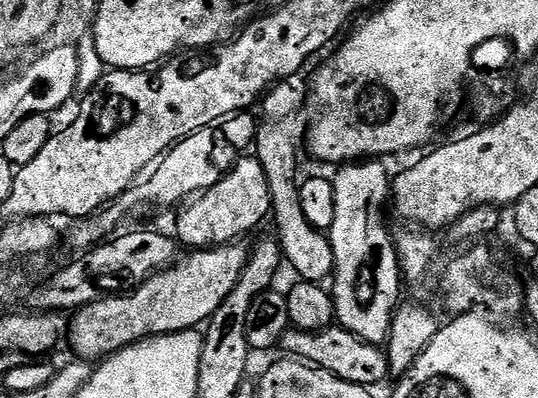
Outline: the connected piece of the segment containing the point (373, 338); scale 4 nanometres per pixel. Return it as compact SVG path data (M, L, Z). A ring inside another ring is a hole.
M353 161L347 165L341 166L337 175L332 179L332 188L334 189L334 225L326 233L332 252L334 253L334 261L332 262L332 270L334 278L331 280L332 287L330 286L330 294L332 296L332 304L336 310L335 322L339 326L346 328L350 333L354 333L362 341L367 343L374 343L377 345L384 345L388 342L388 330L392 327L392 316L395 315L400 299L400 279L402 280L402 268L400 266L400 257L394 242L394 235L388 232L388 227L384 224L384 203L389 202L390 199L390 174L383 167L383 162L380 161Z

